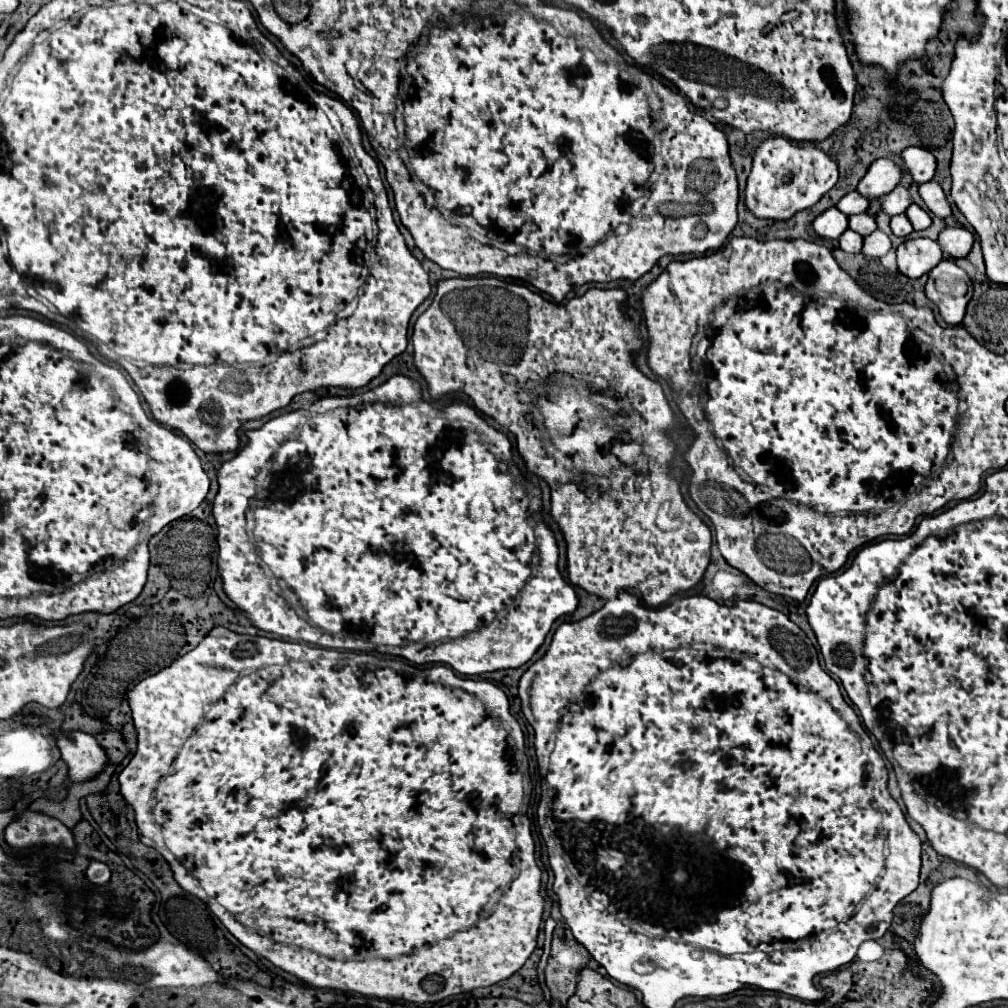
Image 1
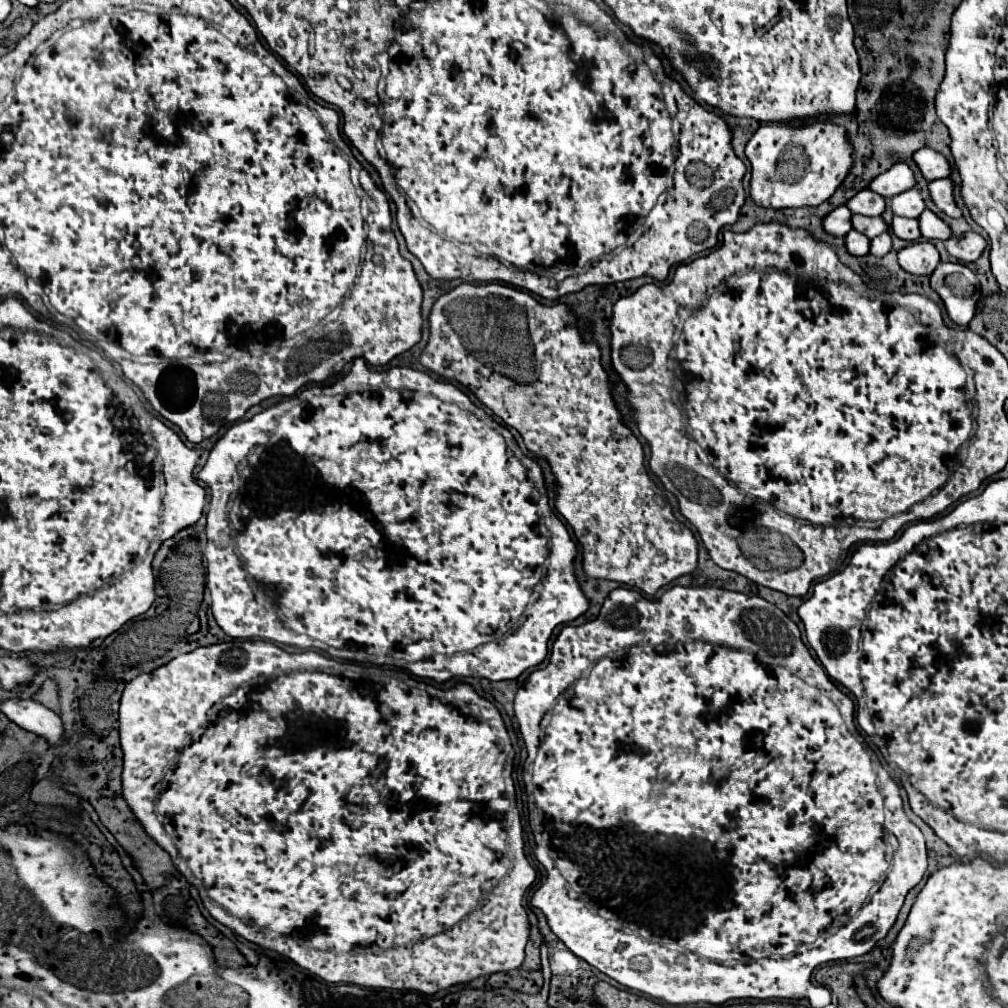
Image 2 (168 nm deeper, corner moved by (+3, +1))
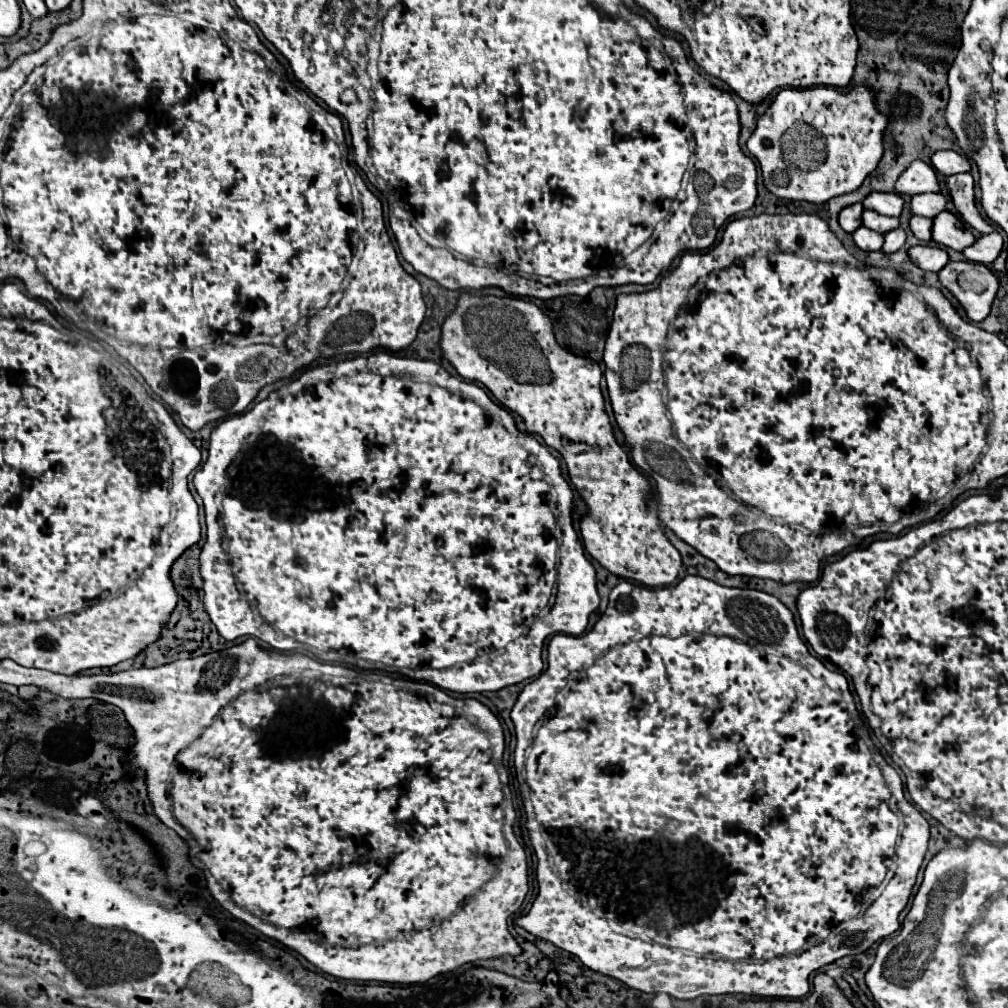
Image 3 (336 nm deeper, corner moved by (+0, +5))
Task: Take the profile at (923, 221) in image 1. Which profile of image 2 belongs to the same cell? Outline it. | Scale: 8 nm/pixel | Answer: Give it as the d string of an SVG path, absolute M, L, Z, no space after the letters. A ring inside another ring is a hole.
M925 209L921 215L919 215L919 229L921 229L921 235L925 239L949 239L951 237L951 229L949 225L945 225L933 211Z

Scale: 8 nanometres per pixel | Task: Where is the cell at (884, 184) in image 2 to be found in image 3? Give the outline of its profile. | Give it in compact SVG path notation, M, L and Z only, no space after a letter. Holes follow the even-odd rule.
M914 161L896 181L896 191L900 195L918 195L918 193L940 193L940 183L932 165L924 161Z

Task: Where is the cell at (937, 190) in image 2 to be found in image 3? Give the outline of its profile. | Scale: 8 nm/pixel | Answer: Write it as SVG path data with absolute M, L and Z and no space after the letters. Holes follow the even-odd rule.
M960 173L948 177L948 189L952 195L952 201L958 209L958 213L964 217L966 223L970 223L980 233L992 233L992 225L980 215L976 203L974 203L974 179L970 173Z

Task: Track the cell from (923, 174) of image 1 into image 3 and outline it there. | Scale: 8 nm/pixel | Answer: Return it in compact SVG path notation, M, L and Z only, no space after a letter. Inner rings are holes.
M936 151L932 155L932 165L936 171L944 175L956 175L956 173L970 171L970 161L956 151Z

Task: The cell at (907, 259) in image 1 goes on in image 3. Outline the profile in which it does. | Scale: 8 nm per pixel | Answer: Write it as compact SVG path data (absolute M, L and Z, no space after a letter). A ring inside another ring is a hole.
M916 245L908 249L908 255L914 265L918 265L924 271L934 271L934 273L938 273L948 263L946 249L932 247L932 245Z

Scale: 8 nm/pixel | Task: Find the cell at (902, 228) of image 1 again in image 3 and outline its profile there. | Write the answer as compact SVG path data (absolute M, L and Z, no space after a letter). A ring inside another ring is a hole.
M912 215L910 229L920 241L924 241L924 243L932 241L932 219L926 219L926 217L920 217L920 215Z

